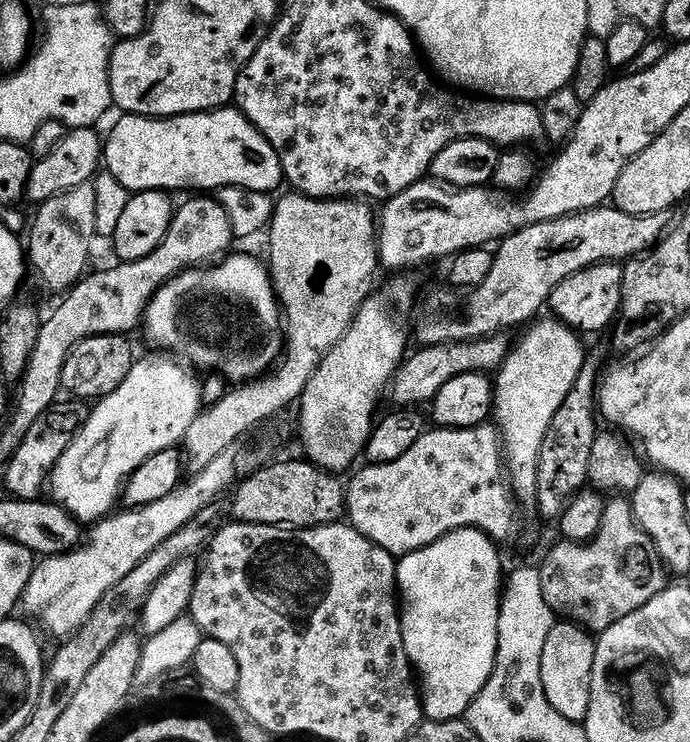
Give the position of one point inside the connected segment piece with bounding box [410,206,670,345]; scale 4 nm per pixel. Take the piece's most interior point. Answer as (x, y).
(531, 261)

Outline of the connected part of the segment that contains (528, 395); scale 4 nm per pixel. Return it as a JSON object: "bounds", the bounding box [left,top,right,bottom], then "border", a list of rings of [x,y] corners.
{"bounds":[491,319,586,502],"border":[[[537,319],[523,329],[524,337],[509,347],[492,385],[491,415],[500,434],[506,479],[520,502],[536,499],[538,450],[542,438],[546,438],[546,426],[550,426],[554,410],[562,406],[562,398],[570,394],[586,355],[586,348],[580,345],[581,337],[573,329],[561,320],[547,319]]]}

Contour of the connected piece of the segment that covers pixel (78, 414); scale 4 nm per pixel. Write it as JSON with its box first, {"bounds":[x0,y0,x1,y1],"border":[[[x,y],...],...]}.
{"bounds":[3,403,86,500],"border":[[[57,403],[47,413],[45,420],[36,420],[34,426],[30,426],[30,430],[26,430],[22,442],[17,448],[12,449],[12,455],[3,465],[3,468],[5,467],[4,488],[8,491],[5,493],[11,494],[18,500],[34,500],[45,491],[48,473],[52,471],[54,462],[58,462],[62,450],[66,450],[68,441],[72,439],[72,433],[80,427],[80,423],[84,421],[86,415],[83,403],[72,403],[76,404]]]}

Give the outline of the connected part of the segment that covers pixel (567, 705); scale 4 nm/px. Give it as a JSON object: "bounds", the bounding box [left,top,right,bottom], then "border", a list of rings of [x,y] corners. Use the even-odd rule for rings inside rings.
{"bounds":[539,621,595,723],"border":[[[553,621],[542,646],[539,674],[542,688],[550,706],[564,718],[581,723],[590,700],[590,674],[593,673],[595,637],[587,629],[572,621]]]}

